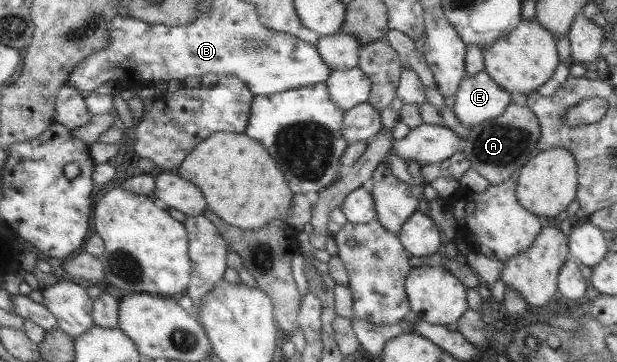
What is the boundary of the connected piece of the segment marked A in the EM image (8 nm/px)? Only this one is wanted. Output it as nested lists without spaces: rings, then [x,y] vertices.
[[[510,103],[500,116],[472,125],[468,136],[463,140],[462,151],[470,161],[471,168],[478,171],[490,185],[500,185],[514,178],[518,171],[539,153],[539,138],[540,123],[536,115],[526,105]]]

